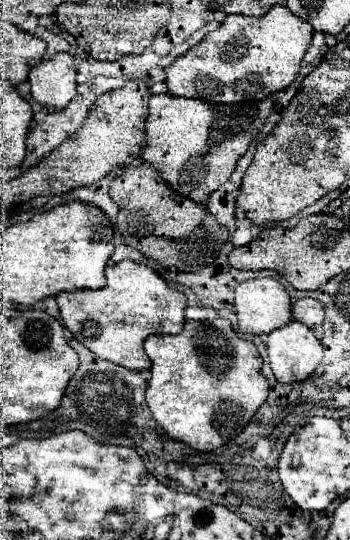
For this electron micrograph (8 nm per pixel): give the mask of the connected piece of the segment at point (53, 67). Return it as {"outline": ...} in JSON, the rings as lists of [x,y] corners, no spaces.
{"outline":[[[56,53],[52,59],[44,59],[42,63],[38,63],[36,67],[30,69],[28,75],[30,87],[32,87],[32,97],[48,107],[56,107],[62,109],[66,107],[72,97],[76,95],[76,65],[74,65],[74,57],[70,53]]]}

